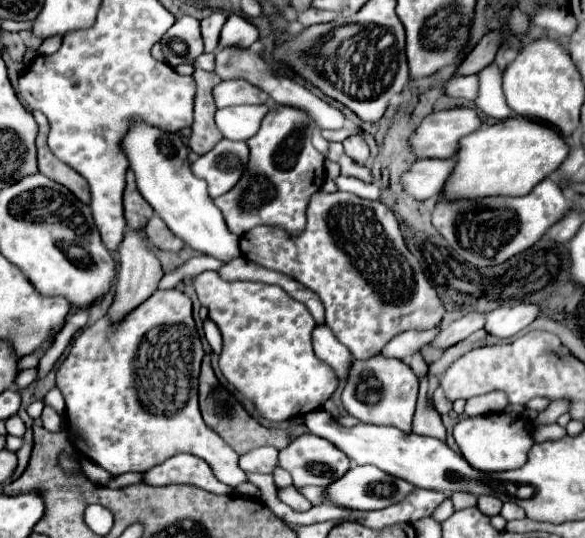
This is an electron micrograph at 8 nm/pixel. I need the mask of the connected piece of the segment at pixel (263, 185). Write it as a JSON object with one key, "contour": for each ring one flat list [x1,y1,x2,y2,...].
{"contour":[[269,105,259,133,247,141,251,149,247,173,243,173,239,185,215,199,231,233,241,237,257,225,283,225,295,235,305,227,307,203,325,181,323,155,311,143,311,123,313,119,297,107]]}

